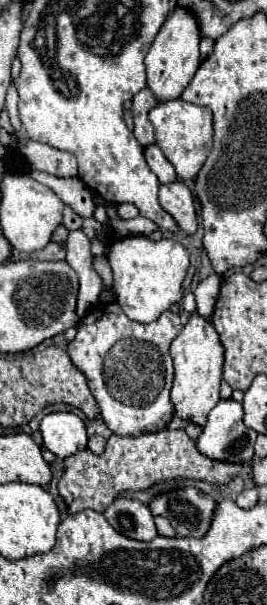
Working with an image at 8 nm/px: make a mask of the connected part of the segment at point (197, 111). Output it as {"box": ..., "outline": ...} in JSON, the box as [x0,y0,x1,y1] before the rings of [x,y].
{"box":[149,99,213,179],"outline":[[[171,99],[159,103],[149,111],[149,119],[155,127],[155,143],[161,147],[163,155],[175,167],[179,179],[195,179],[203,167],[211,145],[213,145],[213,115],[209,107],[193,105],[183,99]]]}

